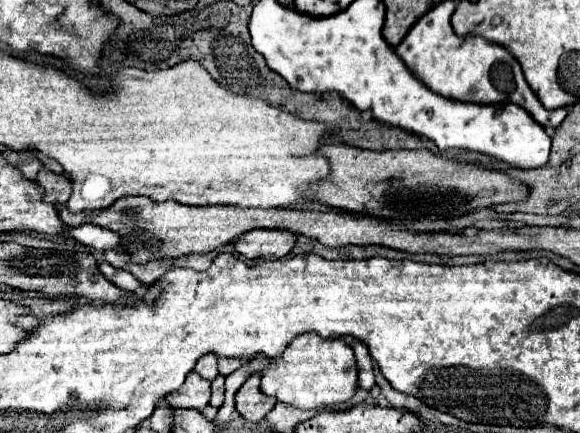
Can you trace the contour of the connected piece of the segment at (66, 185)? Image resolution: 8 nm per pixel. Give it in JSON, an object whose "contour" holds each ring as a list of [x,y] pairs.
{"contour":[[[42,169],[36,177],[36,183],[44,189],[44,199],[52,205],[64,205],[72,193],[72,181],[66,175],[56,175],[48,169]]]}

